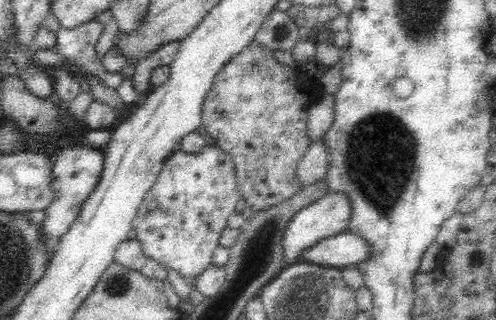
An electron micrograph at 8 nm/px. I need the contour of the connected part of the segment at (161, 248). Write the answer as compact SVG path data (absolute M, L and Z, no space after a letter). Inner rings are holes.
M207 144L198 153L177 151L163 163L156 183L144 196L138 215L133 222L136 240L147 257L164 268L176 270L185 278L194 279L210 265L214 251L219 247L221 234L228 226L229 217L236 212L240 200L235 163L232 156L214 144Z

